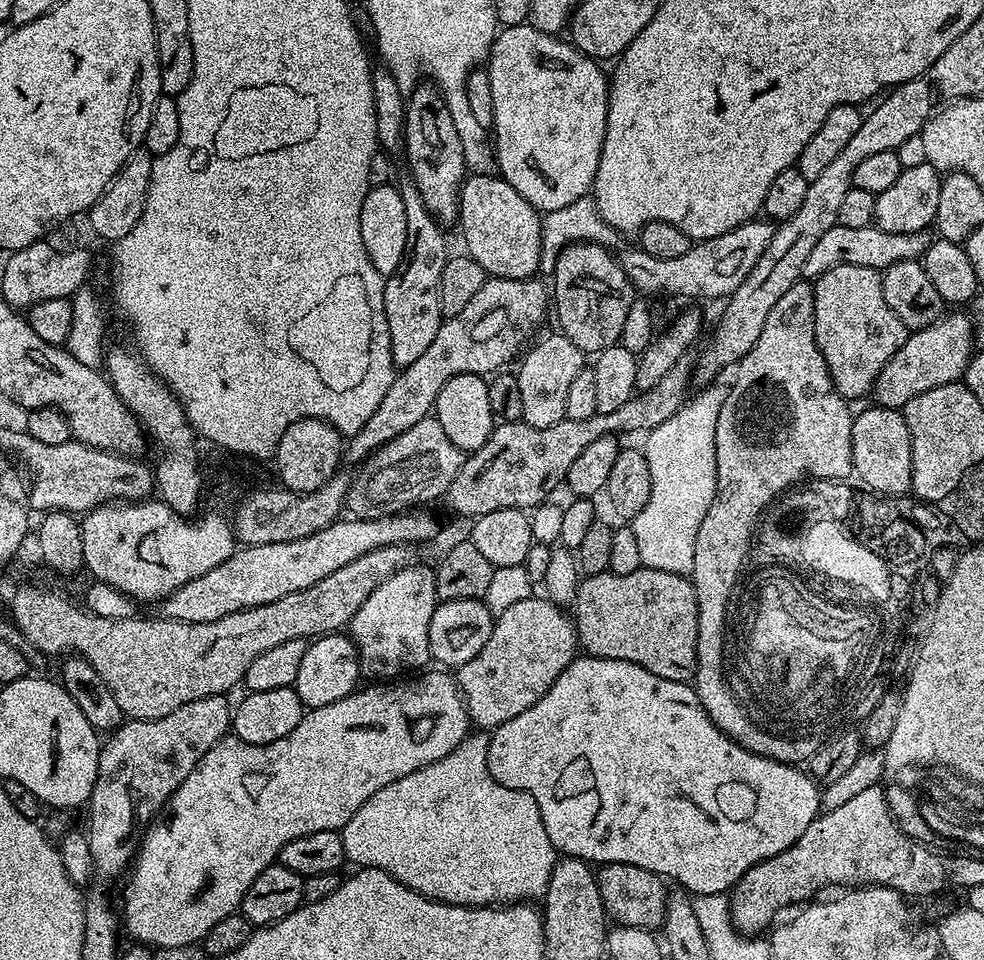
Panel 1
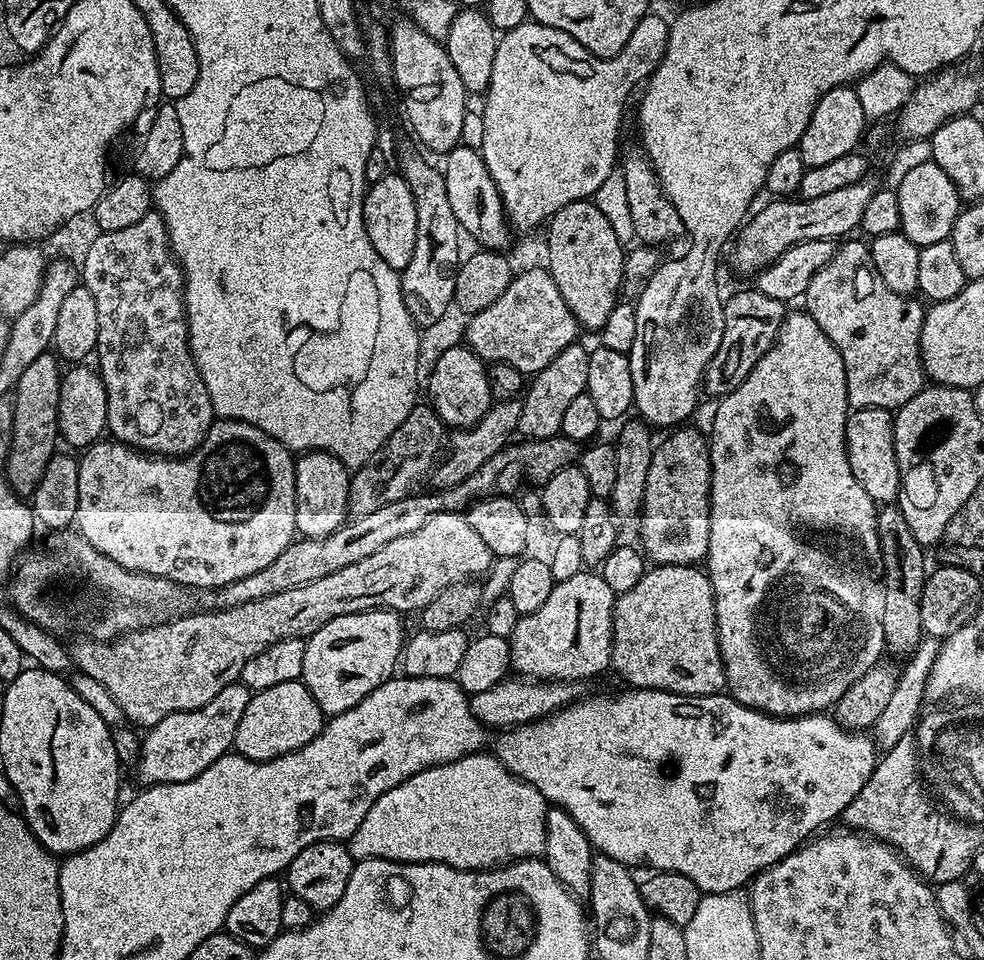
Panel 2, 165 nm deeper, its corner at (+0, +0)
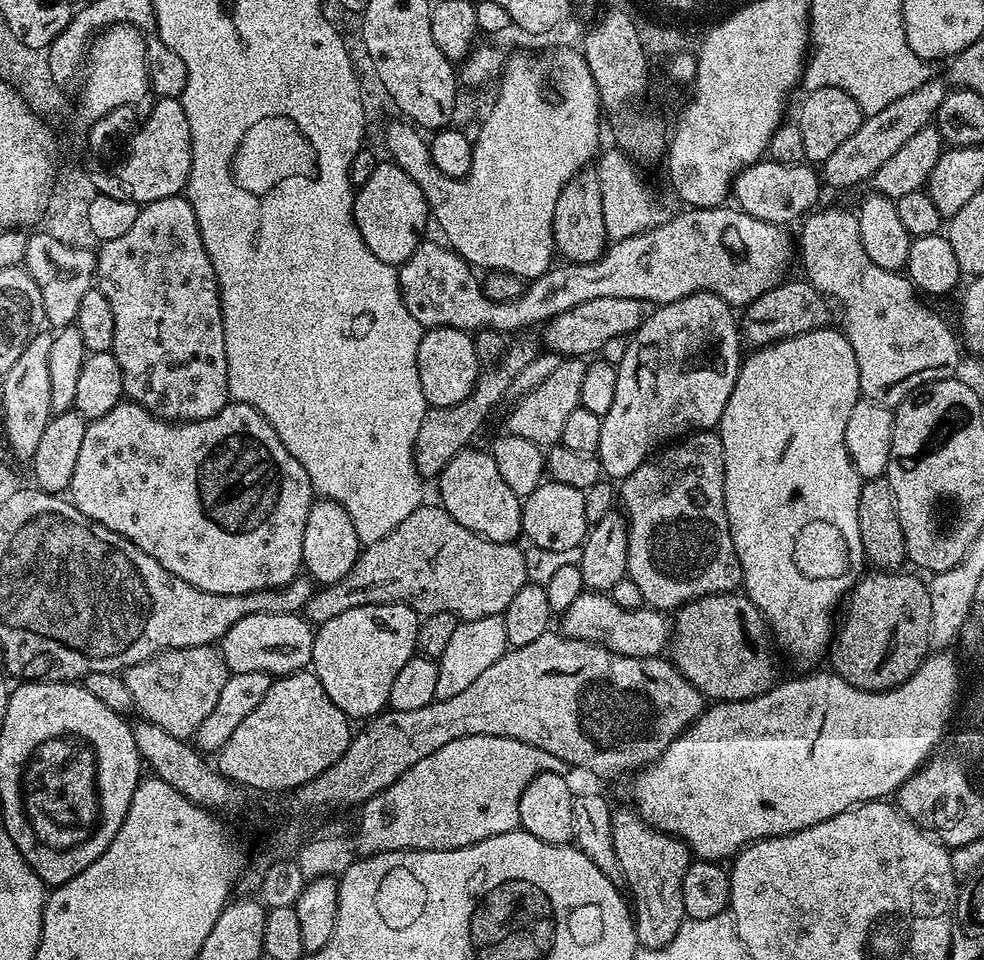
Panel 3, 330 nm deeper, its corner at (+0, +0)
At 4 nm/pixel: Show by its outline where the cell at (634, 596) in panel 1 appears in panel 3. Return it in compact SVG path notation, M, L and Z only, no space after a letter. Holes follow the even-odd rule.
M723 592L675 609L670 659L709 701L749 700L769 692L778 680L768 640L770 644L769 629L754 602L743 594Z

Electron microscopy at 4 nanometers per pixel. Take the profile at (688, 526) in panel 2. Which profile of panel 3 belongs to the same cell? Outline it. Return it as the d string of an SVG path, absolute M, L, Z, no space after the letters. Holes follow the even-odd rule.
M715 431L694 432L661 447L627 476L618 488L628 522L627 579L642 590L649 608L675 610L692 600L723 592L736 592L742 584L742 566L730 538L730 522L724 497L724 451Z

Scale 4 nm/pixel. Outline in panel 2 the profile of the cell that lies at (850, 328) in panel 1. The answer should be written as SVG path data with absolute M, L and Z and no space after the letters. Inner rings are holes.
M845 239L830 262L810 278L802 304L814 322L822 326L822 334L834 342L842 358L849 409L895 410L926 387L920 357L926 308L919 299L894 294L874 266L871 247L863 239L856 239Z

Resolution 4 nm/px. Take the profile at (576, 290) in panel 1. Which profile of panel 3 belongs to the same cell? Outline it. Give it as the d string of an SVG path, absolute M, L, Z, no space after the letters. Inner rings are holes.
M589 166L576 172L566 186L562 186L562 194L558 194L558 202L554 202L554 222L552 223L552 242L557 253L560 252L570 264L589 264L600 259L606 251L608 239L608 221L602 206L602 186L600 173Z

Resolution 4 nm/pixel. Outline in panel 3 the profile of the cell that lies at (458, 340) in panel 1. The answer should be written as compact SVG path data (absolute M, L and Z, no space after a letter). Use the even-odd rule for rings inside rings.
M594 298L594 302L582 302L553 317L543 331L545 330L544 336L548 339L547 347L557 352L561 358L588 358L599 353L600 348L610 342L610 338L631 337L645 317L646 305L643 300Z

